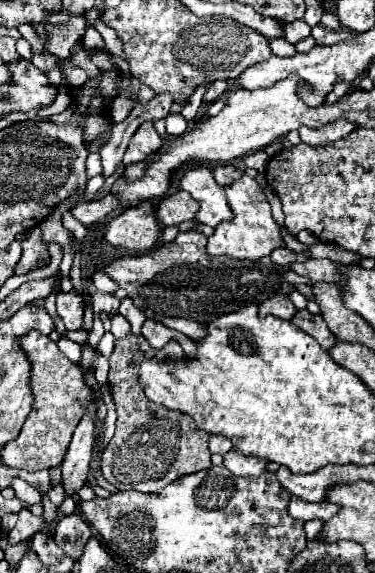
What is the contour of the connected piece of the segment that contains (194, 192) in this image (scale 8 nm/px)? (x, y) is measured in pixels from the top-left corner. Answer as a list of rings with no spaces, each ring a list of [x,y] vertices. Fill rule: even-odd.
[[[197,166],[189,170],[181,178],[181,190],[189,192],[195,200],[199,200],[201,208],[195,220],[199,220],[201,224],[215,228],[221,222],[229,222],[233,218],[233,210],[225,198],[225,190],[217,186],[209,168]]]

